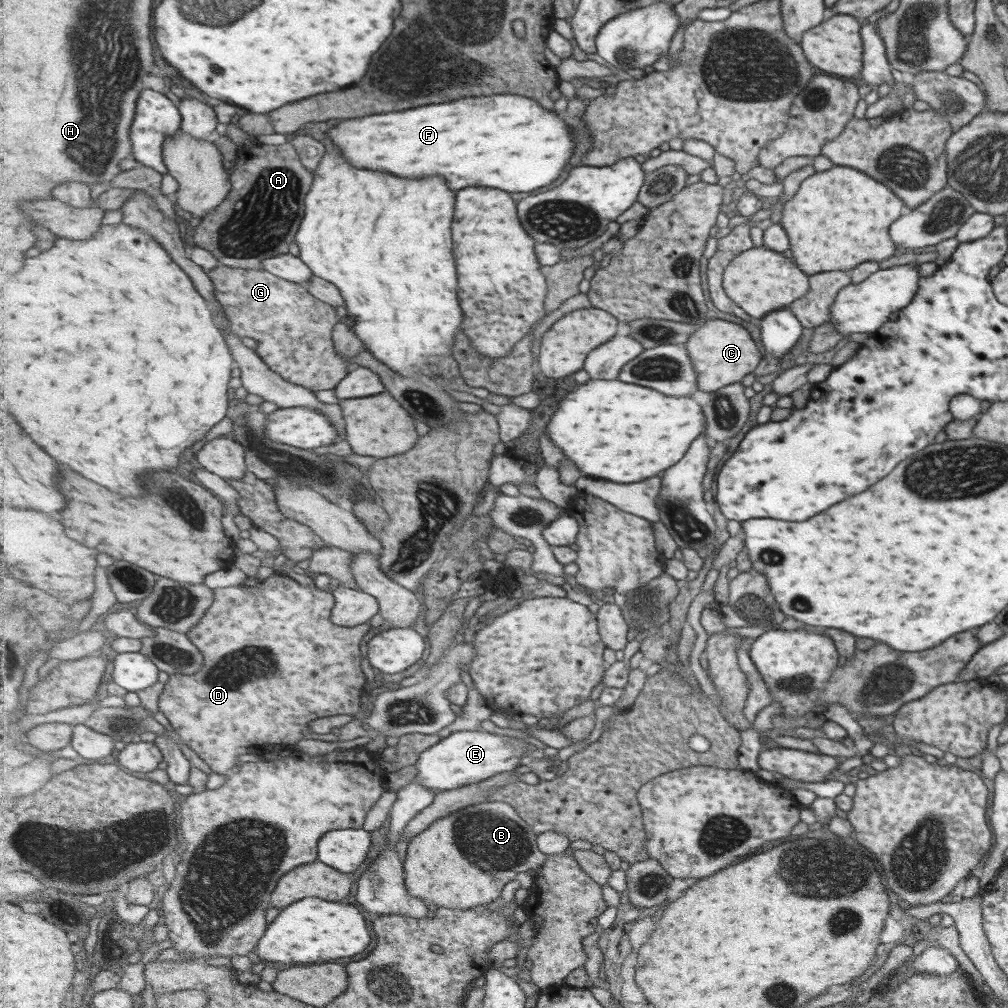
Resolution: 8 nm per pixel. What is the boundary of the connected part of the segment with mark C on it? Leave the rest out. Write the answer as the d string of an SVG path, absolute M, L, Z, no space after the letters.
M709 320L701 328L695 329L684 344L693 370L697 375L696 388L703 392L715 392L728 384L741 382L741 378L759 364L761 352L749 332L727 320Z

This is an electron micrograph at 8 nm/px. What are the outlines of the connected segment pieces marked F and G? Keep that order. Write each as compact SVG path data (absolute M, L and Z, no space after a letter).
M515 94L463 98L449 104L431 104L407 112L389 112L345 120L331 128L329 136L355 168L391 172L403 178L425 178L439 174L447 178L455 190L467 186L487 186L505 192L533 192L553 184L575 154L575 138L565 122L555 112L541 108L535 100Z
M219 264L208 270L207 273L214 283L214 296L221 306L220 312L227 319L228 327L232 328L230 332L241 340L246 337L254 339L257 345L254 350L258 357L283 378L313 389L313 392L319 392L319 390L335 389L354 368L349 358L339 354L338 346L334 344L334 328L340 319L337 316L337 310L331 304L322 302L311 295L306 284L281 279L264 268L252 271Z

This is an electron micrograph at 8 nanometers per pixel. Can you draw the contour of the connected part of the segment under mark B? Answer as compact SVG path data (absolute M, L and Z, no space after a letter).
M486 801L444 817L410 841L404 860L409 894L438 909L487 906L517 874L539 869L549 858L539 850L533 828L511 804Z

